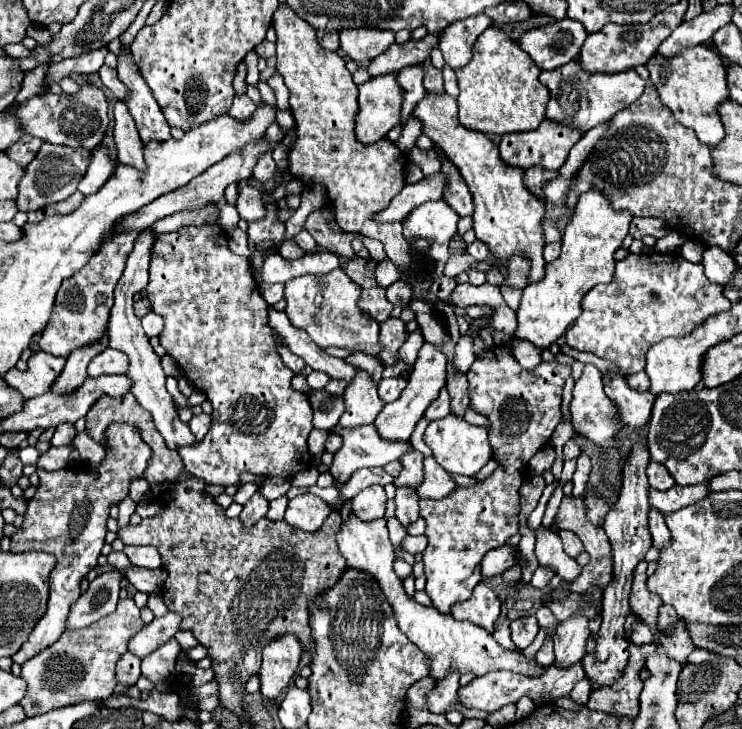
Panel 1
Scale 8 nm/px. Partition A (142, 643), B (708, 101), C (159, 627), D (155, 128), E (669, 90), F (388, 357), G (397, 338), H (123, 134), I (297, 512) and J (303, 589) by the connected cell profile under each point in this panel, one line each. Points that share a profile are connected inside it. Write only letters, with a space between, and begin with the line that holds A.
A C
B E
D
F G
H
I
J

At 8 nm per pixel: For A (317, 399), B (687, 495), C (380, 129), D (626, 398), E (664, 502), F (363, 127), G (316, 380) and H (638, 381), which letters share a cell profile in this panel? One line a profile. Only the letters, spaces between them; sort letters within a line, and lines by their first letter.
A
B E
C F
D
G
H

